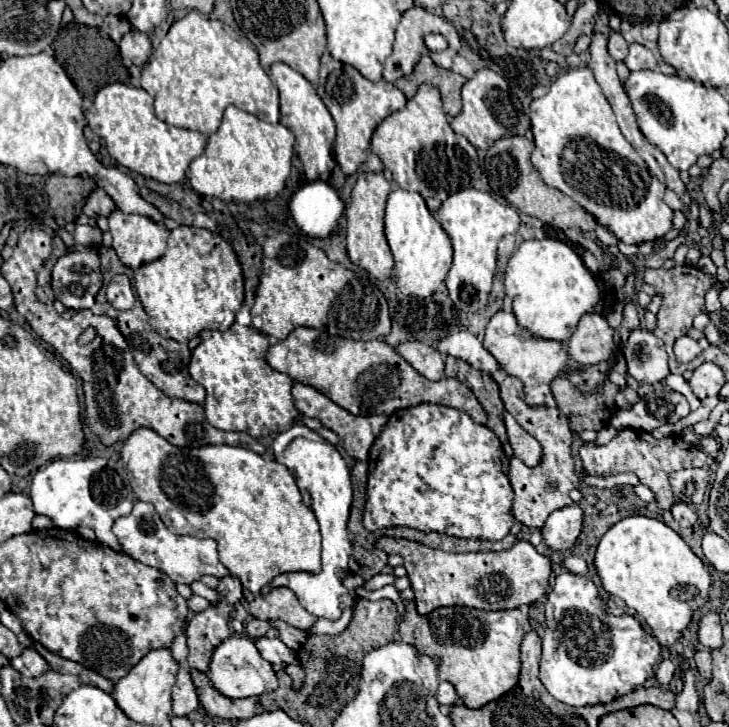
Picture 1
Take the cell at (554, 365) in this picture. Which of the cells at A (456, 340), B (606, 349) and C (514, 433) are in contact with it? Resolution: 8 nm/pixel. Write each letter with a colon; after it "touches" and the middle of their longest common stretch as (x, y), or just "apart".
A: touches (491, 354)
B: touches (570, 357)
C: apart

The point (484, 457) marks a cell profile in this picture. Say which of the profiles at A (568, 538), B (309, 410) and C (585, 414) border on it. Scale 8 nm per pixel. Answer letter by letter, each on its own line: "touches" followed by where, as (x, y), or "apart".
A: apart
B: touches (376, 437)
C: apart

